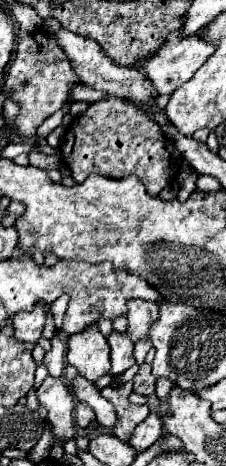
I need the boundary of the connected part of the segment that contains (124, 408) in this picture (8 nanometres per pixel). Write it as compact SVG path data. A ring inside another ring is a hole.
M116 380L112 384L126 384L126 388L120 388L120 390L112 390L112 394L108 394L108 400L114 404L114 410L116 410L116 426L110 430L116 438L120 438L122 442L128 442L134 428L150 414L148 406L136 406L128 400L130 392L132 392L132 382L122 382L122 380Z

